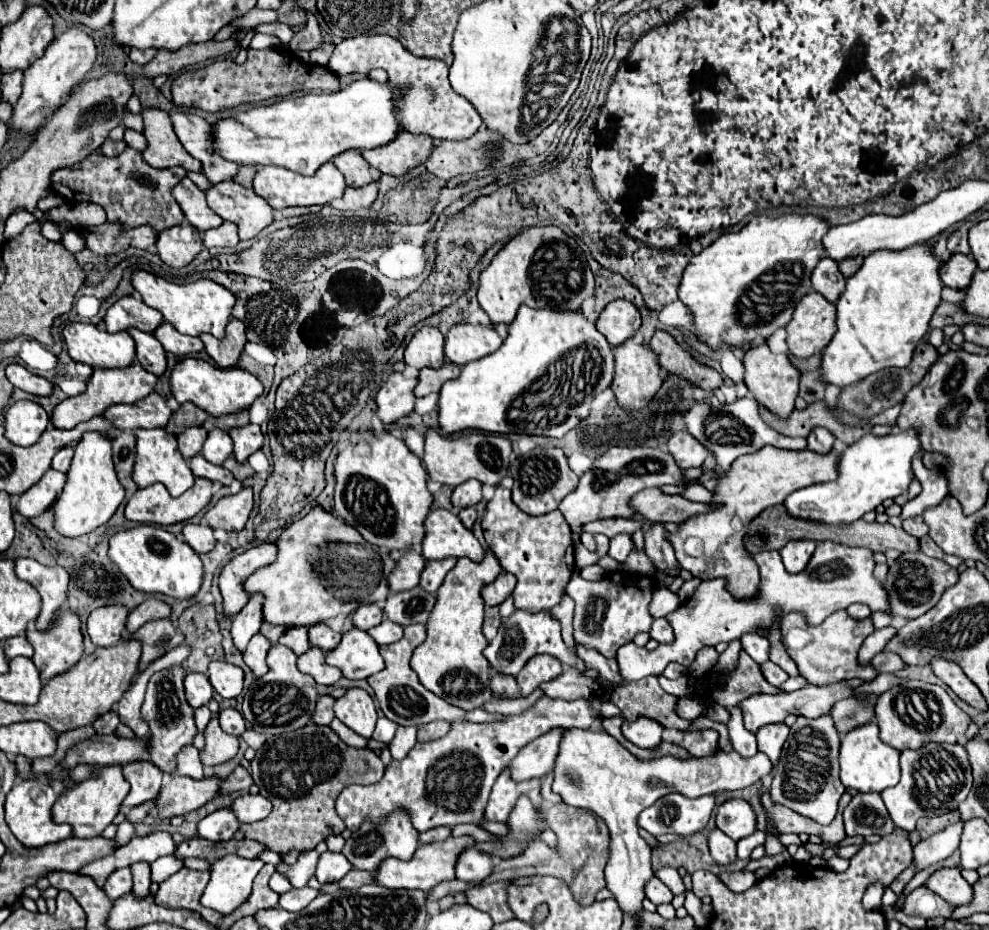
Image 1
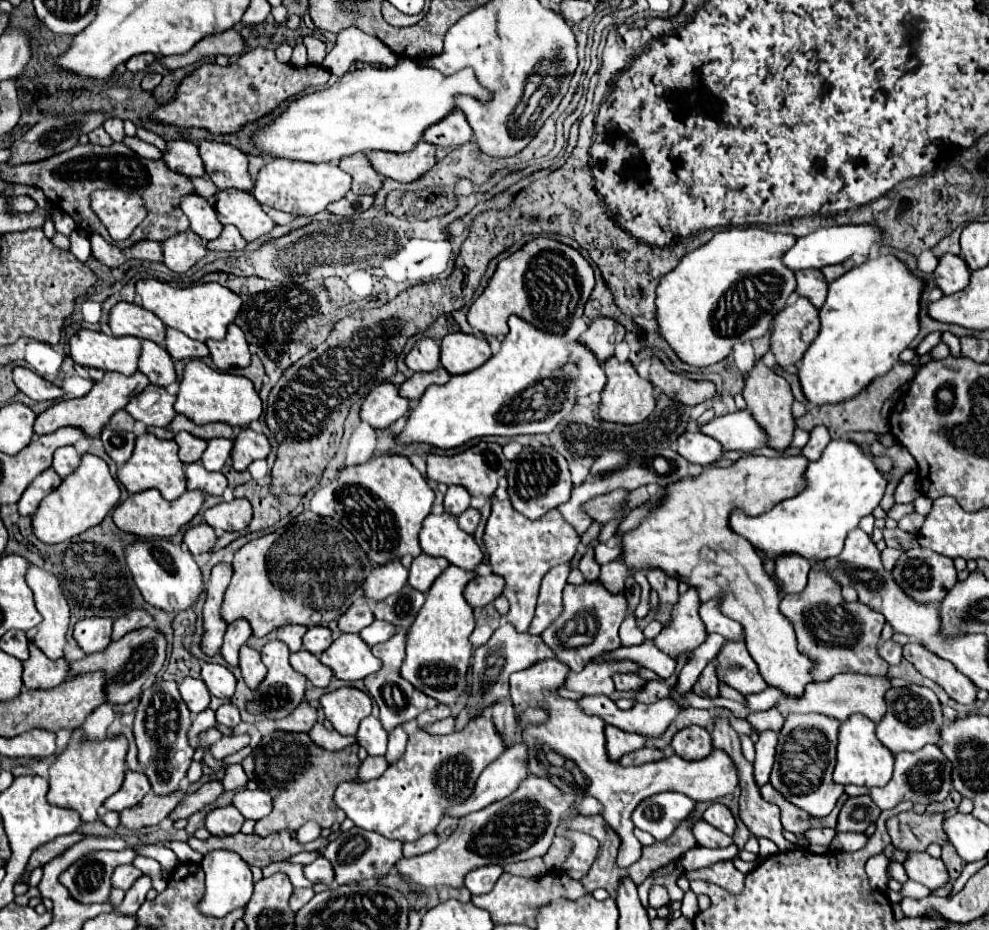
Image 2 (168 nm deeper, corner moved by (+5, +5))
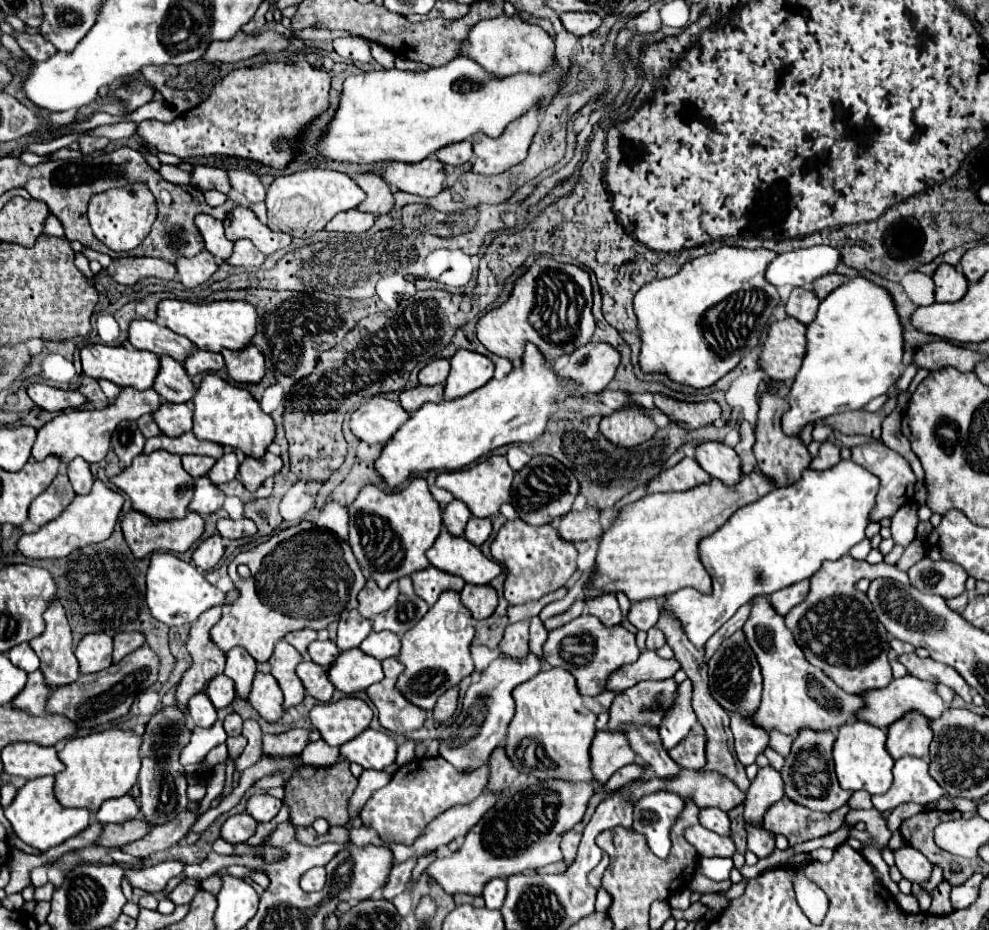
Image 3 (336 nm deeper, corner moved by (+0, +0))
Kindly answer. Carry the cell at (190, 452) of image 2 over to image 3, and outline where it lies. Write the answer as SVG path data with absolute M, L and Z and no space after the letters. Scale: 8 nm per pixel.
M183 455L181 457L183 469L191 475L191 477L203 477L209 473L209 469L215 465L213 457L201 457L201 455Z

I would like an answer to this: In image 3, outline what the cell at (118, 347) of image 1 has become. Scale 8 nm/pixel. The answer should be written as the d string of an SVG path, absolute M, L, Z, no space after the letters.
M85 345L81 349L81 363L85 375L93 379L107 379L119 387L135 387L139 391L151 389L159 373L159 357L155 357L155 353L137 351L137 349L129 351L125 347L111 347L111 345Z

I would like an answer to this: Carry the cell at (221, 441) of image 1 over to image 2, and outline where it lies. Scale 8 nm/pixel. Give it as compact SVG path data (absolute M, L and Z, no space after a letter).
M214 438L214 440L210 440L208 448L202 454L204 468L210 470L210 472L222 470L222 466L230 458L230 450L232 450L232 440L228 440L228 438Z

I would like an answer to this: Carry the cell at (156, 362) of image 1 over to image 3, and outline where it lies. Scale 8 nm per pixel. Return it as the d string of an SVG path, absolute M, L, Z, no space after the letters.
M161 357L161 369L153 389L169 403L187 403L195 395L195 387L185 367L171 357Z

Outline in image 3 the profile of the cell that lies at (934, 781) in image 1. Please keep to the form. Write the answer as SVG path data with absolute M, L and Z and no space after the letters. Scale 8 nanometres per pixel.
M901 757L893 767L893 785L883 795L873 795L873 807L881 813L891 811L893 807L913 801L919 805L935 803L943 797L943 789L929 775L929 763L917 757Z

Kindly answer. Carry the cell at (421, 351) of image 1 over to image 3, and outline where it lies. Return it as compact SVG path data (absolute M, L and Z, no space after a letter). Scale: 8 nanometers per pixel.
M435 359L419 371L419 383L421 385L439 385L439 383L445 383L447 375L449 375L449 361Z

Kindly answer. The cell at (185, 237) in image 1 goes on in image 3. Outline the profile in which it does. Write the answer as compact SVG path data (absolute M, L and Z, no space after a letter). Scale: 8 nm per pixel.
M203 249L201 253L197 253L191 259L183 257L177 261L177 279L187 289L193 289L193 287L207 283L211 279L211 275L217 271L217 267L219 267L219 261Z

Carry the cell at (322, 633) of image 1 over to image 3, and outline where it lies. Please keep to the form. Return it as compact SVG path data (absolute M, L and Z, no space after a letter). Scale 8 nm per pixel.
M313 641L309 645L309 657L313 663L321 667L331 667L333 661L339 657L339 649L333 641Z

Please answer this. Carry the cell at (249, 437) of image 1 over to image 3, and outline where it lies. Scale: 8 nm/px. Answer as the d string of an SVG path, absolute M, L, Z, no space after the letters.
M265 453L261 459L253 459L253 457L245 457L245 461L239 467L239 479L241 483L249 489L255 491L259 489L259 485L267 479L273 477L275 473L279 473L283 467L281 457L273 455L273 453Z

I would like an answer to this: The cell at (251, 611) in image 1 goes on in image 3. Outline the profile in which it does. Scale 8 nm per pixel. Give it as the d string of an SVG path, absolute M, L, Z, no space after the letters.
M235 647L227 653L225 675L233 679L235 693L243 701L249 701L249 691L251 691L251 683L253 683L255 673L257 673L257 663L255 663L255 659L251 659L247 655L247 651L243 651L241 647Z

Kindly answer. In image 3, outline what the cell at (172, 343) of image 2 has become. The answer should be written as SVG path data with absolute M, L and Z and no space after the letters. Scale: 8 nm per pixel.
M201 349L191 353L185 363L185 371L189 373L189 377L195 377L197 373L217 373L223 367L225 367L225 361L221 353L211 353Z

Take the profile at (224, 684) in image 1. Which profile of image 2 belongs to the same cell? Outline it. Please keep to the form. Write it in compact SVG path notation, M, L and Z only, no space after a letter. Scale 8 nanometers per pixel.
M206 662L202 666L202 676L204 684L208 686L210 694L216 696L216 698L230 698L234 694L234 688L236 688L236 678L234 674L222 666L222 664L210 664Z

